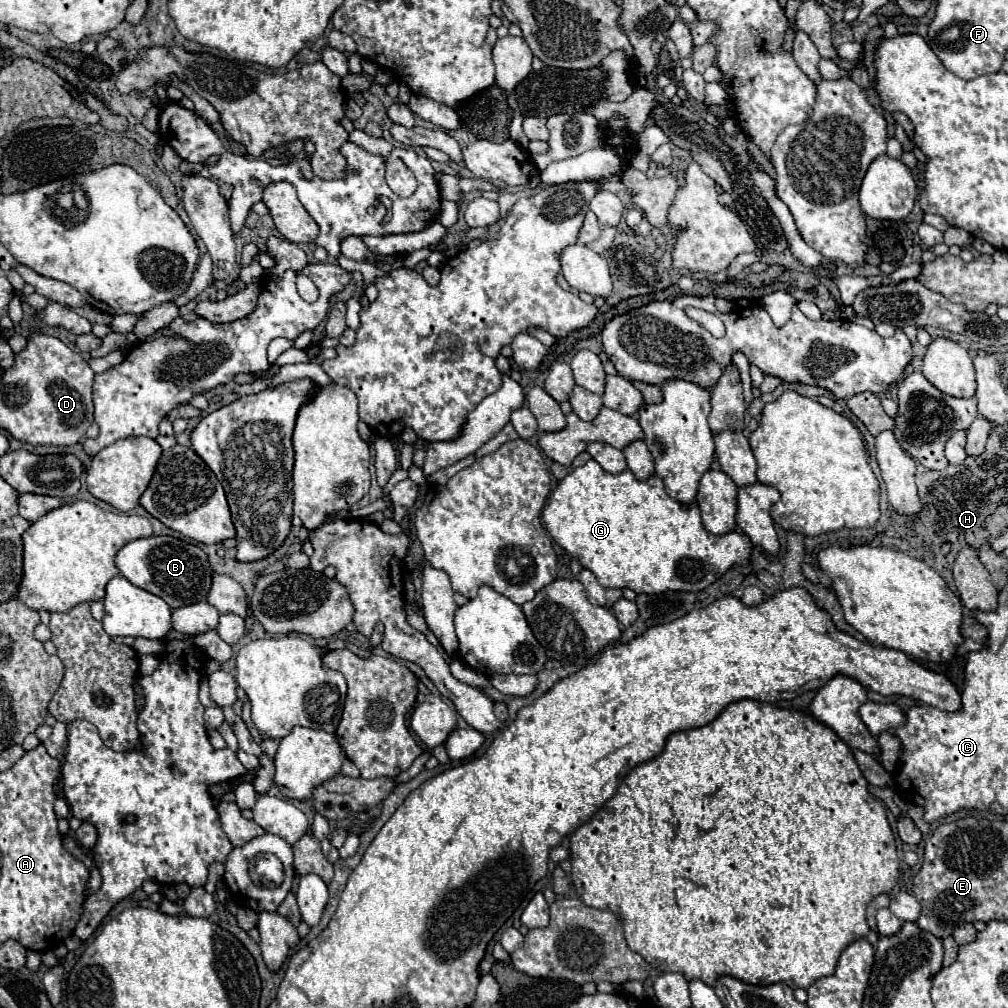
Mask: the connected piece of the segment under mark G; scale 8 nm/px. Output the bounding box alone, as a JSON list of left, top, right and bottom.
[543,459,753,595]

